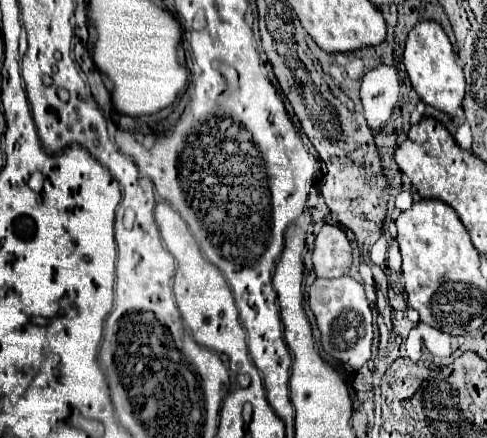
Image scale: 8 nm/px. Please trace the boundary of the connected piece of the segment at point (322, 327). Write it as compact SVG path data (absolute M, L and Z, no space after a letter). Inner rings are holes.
M349 275L337 279L317 277L309 289L309 307L317 319L317 327L321 331L321 345L325 353L329 353L333 359L353 369L361 369L371 357L371 341L373 341L371 309L363 285Z

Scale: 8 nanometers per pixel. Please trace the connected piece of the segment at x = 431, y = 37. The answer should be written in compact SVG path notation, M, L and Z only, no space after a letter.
M435 21L417 23L407 37L403 63L407 67L407 75L411 79L413 89L417 91L417 95L427 105L431 105L431 107L435 107L435 109L453 117L457 113L457 109L463 105L465 77L463 77L463 69L457 63L453 47L451 47L447 35L443 33L441 25L437 25Z

